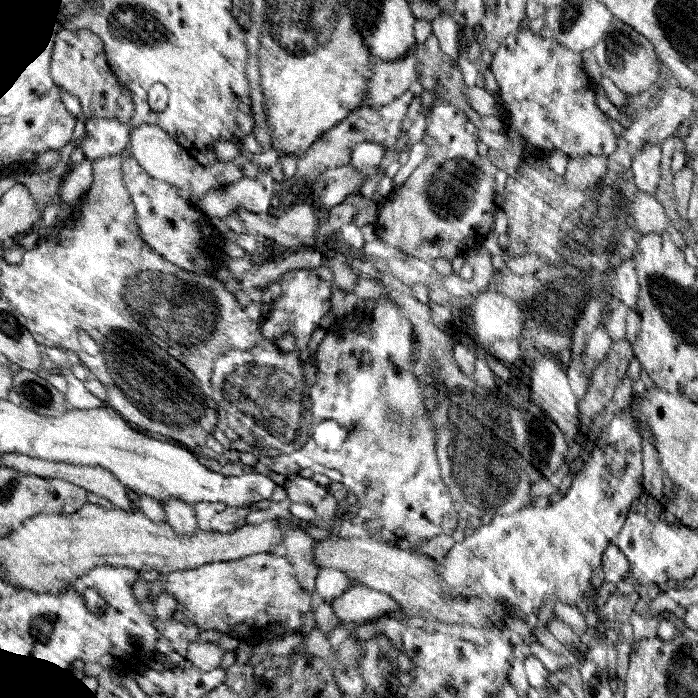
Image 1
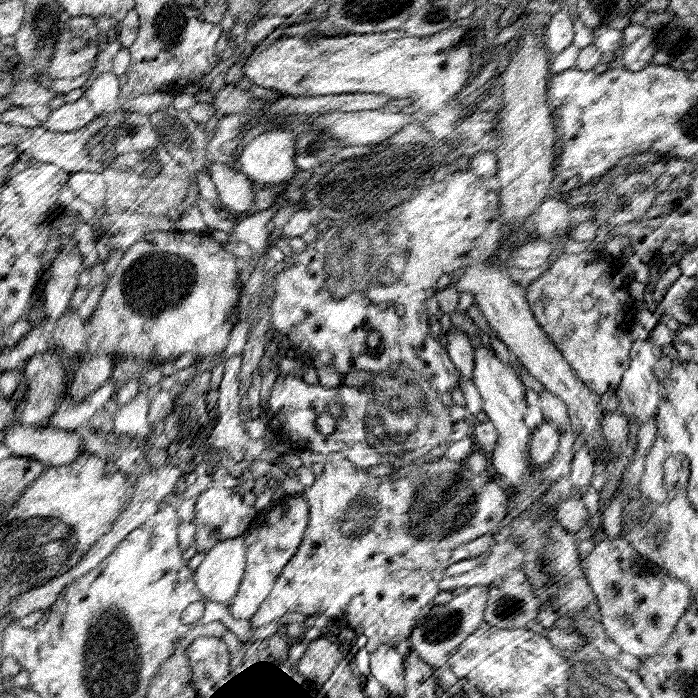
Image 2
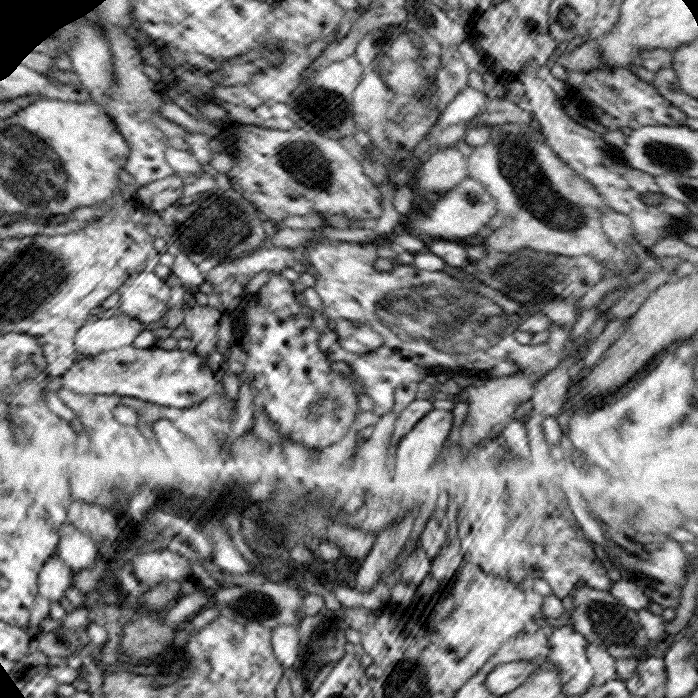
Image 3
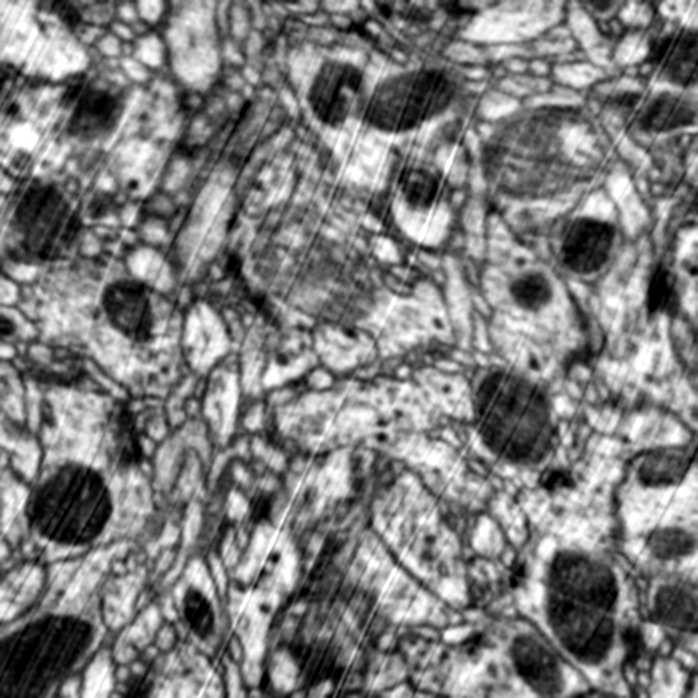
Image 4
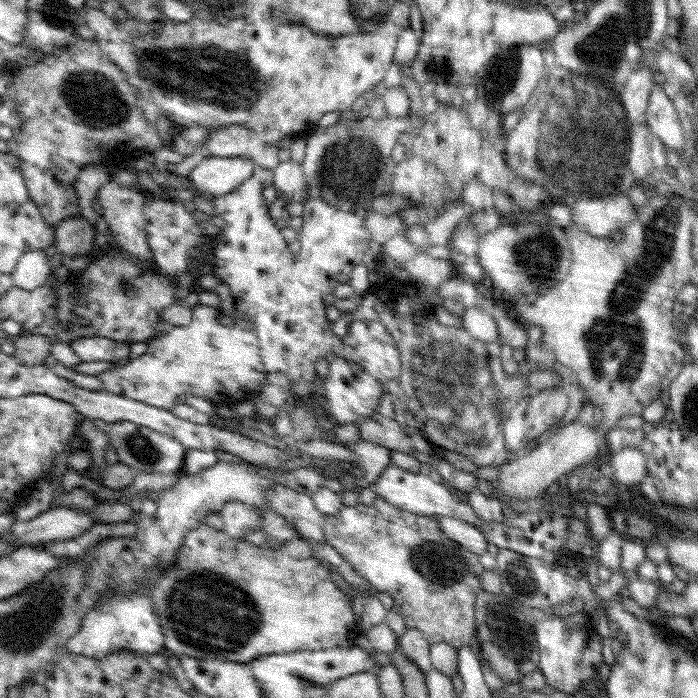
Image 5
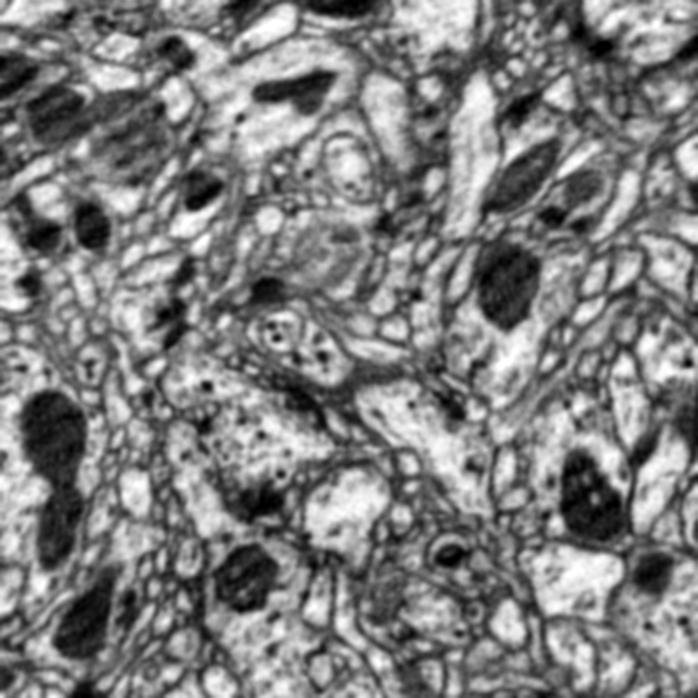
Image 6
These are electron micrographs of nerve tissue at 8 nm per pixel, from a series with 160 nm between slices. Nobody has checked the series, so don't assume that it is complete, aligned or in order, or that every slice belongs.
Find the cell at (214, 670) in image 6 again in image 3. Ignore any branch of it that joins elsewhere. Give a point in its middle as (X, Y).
(75, 551)

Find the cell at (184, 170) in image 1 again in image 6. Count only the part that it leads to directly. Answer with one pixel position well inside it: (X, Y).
(134, 485)

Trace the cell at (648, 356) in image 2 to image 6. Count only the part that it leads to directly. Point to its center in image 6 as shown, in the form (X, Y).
(581, 482)

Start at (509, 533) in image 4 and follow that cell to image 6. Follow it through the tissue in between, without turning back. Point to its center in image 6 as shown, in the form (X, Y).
(105, 511)

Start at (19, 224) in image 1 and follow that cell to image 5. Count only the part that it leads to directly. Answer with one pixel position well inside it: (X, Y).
(74, 238)

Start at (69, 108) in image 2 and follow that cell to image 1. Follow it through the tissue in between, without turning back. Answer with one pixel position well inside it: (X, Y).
(645, 163)

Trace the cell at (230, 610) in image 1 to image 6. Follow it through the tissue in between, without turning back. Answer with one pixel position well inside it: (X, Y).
(497, 338)

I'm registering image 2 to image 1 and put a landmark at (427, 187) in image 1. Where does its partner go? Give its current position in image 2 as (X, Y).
(166, 323)

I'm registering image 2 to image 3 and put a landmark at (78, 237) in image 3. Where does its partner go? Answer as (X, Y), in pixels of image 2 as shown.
(105, 552)

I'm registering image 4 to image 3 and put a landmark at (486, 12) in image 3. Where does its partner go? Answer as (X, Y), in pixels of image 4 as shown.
(557, 40)

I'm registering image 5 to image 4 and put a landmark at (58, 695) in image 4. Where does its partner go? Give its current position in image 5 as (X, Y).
(0, 581)

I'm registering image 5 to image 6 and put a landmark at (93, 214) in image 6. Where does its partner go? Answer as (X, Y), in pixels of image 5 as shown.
(508, 129)

